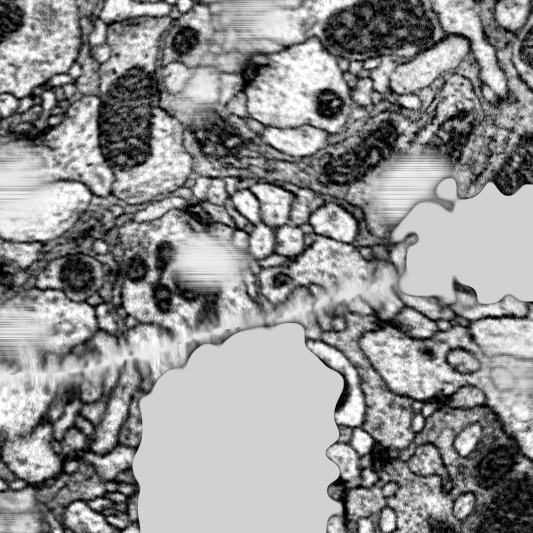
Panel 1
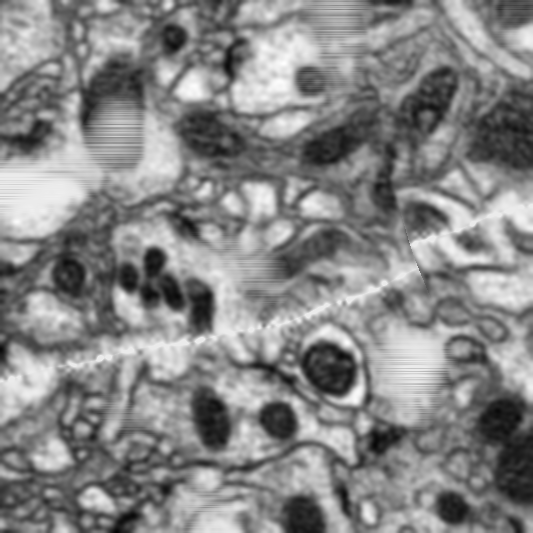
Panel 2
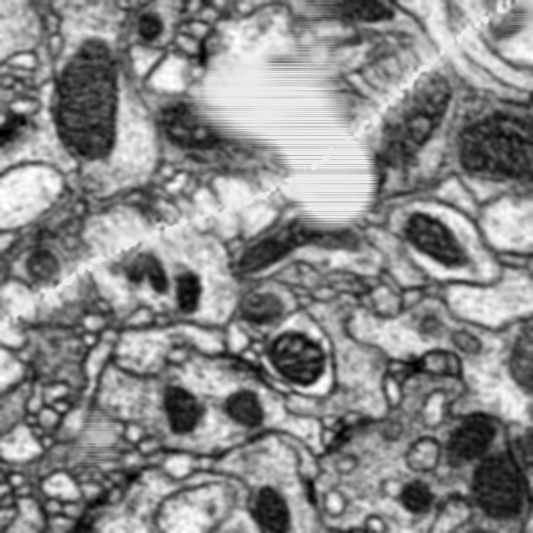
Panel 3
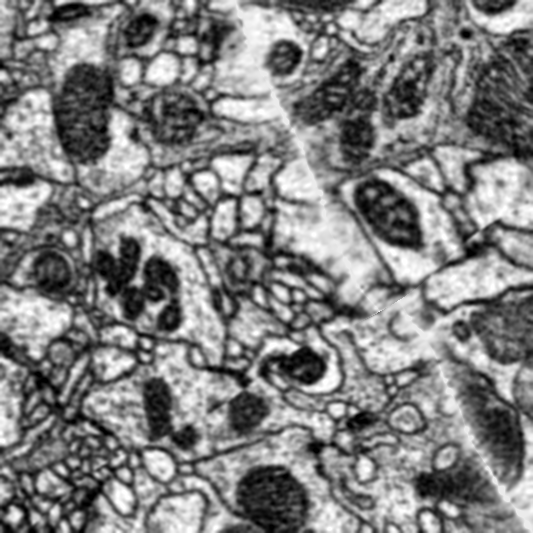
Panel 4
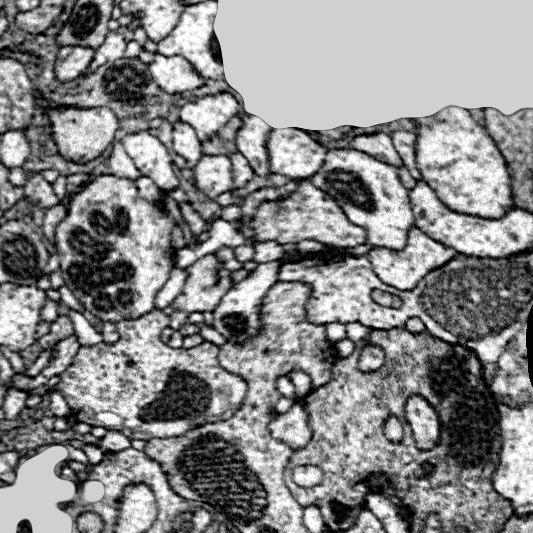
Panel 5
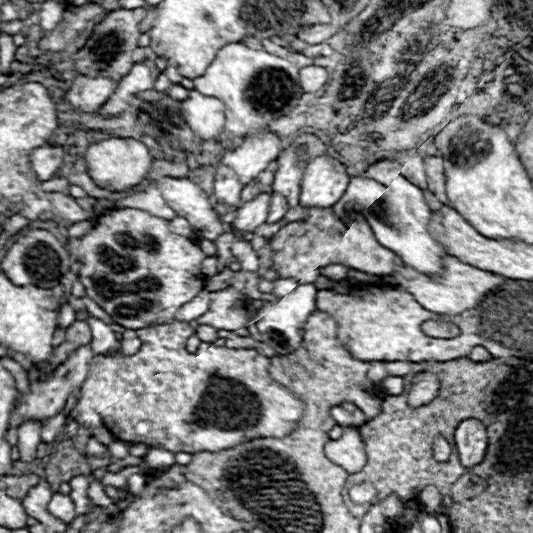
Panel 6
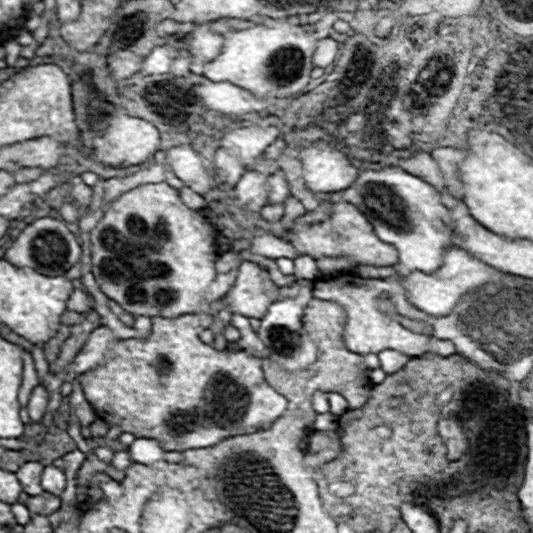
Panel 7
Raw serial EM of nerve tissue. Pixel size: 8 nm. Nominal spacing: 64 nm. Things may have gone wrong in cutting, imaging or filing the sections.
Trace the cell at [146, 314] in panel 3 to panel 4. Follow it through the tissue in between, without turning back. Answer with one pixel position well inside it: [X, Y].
[119, 335]

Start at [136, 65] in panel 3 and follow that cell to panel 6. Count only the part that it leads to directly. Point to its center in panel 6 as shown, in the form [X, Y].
[89, 93]

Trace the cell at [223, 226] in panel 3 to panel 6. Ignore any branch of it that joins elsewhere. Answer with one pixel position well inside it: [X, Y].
[252, 215]

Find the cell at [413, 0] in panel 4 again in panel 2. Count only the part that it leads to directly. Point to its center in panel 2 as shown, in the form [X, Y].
[375, 39]

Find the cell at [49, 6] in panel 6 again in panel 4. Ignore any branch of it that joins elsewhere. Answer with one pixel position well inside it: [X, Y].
[46, 43]

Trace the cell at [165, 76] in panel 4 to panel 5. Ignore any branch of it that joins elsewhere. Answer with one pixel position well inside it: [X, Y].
[114, 48]

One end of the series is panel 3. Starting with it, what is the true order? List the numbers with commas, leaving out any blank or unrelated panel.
3, 2, 1, 4, 7, 5, 6

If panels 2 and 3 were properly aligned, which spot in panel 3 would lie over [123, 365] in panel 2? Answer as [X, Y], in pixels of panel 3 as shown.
[90, 356]

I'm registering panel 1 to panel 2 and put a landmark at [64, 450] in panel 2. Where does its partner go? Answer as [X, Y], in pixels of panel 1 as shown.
[51, 462]

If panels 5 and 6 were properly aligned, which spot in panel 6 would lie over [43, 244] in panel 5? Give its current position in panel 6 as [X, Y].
[67, 251]

